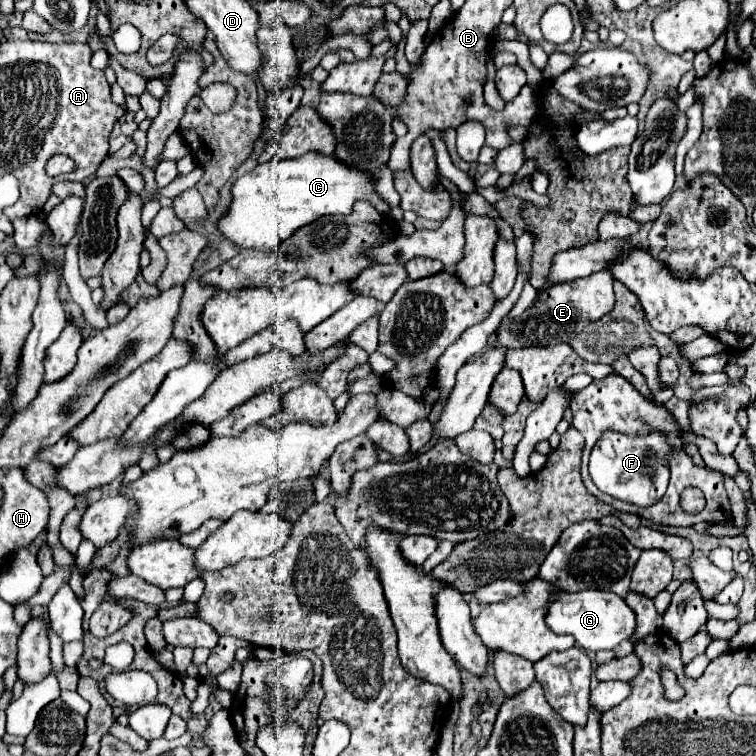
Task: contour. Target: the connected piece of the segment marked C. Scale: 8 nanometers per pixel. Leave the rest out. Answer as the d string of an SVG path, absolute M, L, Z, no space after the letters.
M305 154L291 160L269 160L257 164L249 174L237 178L231 188L233 202L229 214L219 222L221 232L241 248L273 250L297 228L327 216L351 214L355 202L363 200L375 206L381 214L389 214L391 206L377 192L375 174L353 170L335 156Z

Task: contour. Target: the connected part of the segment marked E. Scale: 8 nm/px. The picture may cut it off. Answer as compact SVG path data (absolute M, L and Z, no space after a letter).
M607 270L595 272L587 278L577 278L571 282L555 284L545 292L539 292L535 302L515 320L503 318L501 326L497 328L499 344L511 348L525 348L525 346L549 346L569 342L577 334L583 332L585 326L603 318L615 308L615 292L613 292L613 276Z

